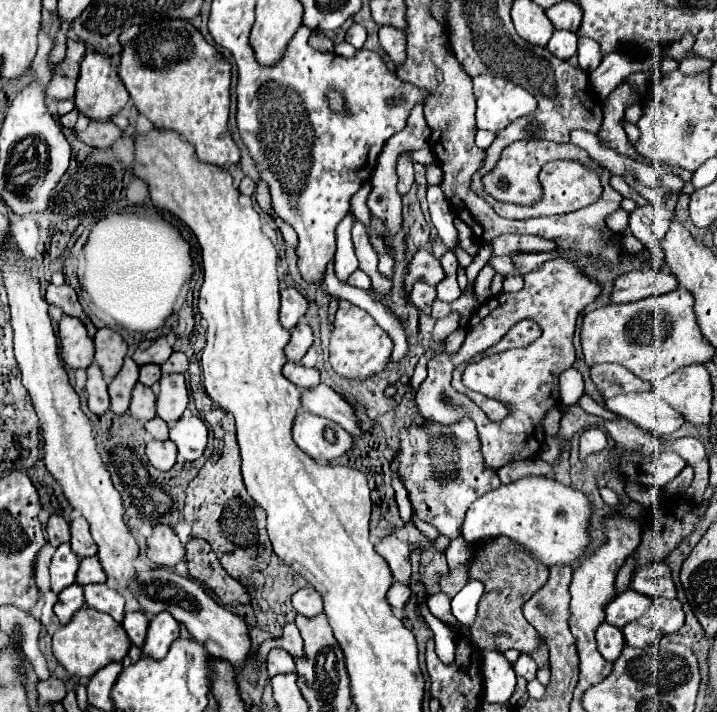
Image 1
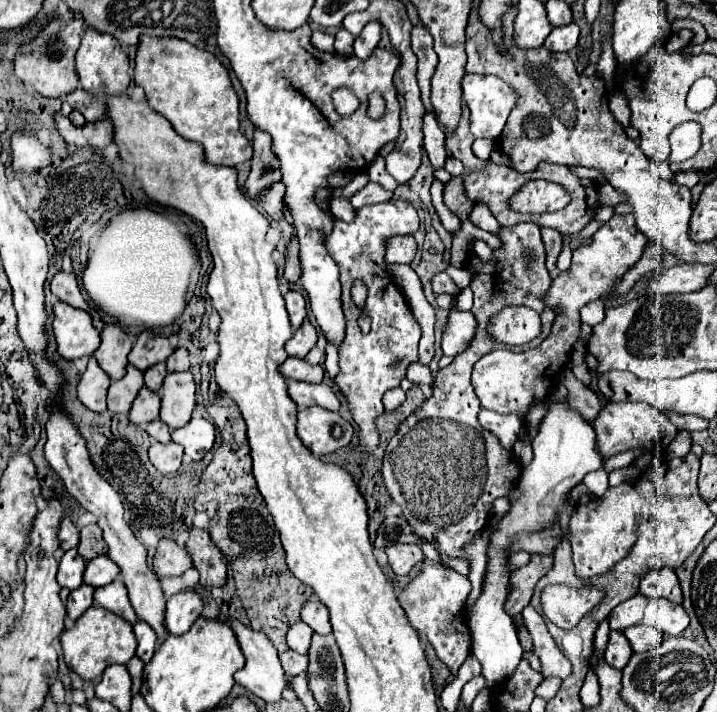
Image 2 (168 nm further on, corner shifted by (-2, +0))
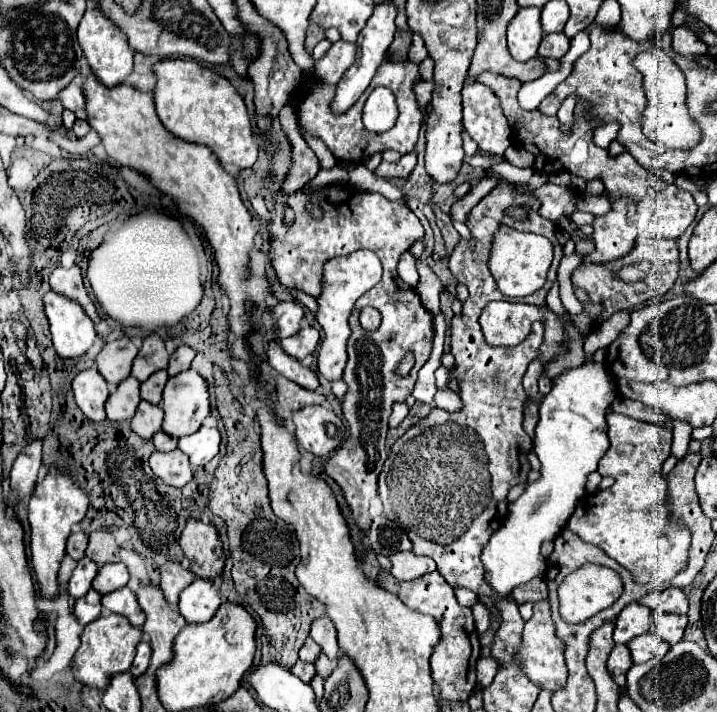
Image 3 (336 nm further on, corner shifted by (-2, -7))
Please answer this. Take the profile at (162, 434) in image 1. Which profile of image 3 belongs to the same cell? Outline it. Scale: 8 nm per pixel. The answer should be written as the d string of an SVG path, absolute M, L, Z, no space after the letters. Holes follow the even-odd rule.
M159 430L155 436L153 436L153 444L157 450L161 452L171 452L177 448L177 438L171 438L171 434L165 434L163 430Z

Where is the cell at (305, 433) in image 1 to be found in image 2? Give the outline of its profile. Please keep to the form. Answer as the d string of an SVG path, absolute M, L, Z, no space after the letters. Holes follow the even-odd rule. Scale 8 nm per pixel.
M305 407L297 413L297 435L317 457L345 447L353 437L353 427L335 411Z

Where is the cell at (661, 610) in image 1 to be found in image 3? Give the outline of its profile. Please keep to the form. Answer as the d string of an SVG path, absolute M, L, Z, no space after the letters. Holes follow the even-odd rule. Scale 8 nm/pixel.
M653 614L653 632L663 638L669 644L677 644L683 638L685 626L687 626L687 616L679 614Z

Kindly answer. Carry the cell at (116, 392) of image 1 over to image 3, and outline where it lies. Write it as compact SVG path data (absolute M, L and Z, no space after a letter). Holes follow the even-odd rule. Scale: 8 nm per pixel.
M129 376L109 394L107 404L105 404L107 418L109 420L131 420L139 402L141 402L139 380Z

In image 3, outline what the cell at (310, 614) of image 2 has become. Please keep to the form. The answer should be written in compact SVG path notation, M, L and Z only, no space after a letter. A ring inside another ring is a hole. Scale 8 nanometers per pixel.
M323 616L323 618L317 618L313 624L311 624L311 634L309 634L323 650L323 654L327 658L337 658L339 656L339 646L337 646L337 632L335 632L335 626L333 622Z

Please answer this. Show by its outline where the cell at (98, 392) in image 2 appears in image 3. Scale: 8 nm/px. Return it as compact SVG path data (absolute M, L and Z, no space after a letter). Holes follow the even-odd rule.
M97 368L79 372L73 378L73 392L77 406L89 420L93 422L105 420L105 400L109 396L109 388Z

